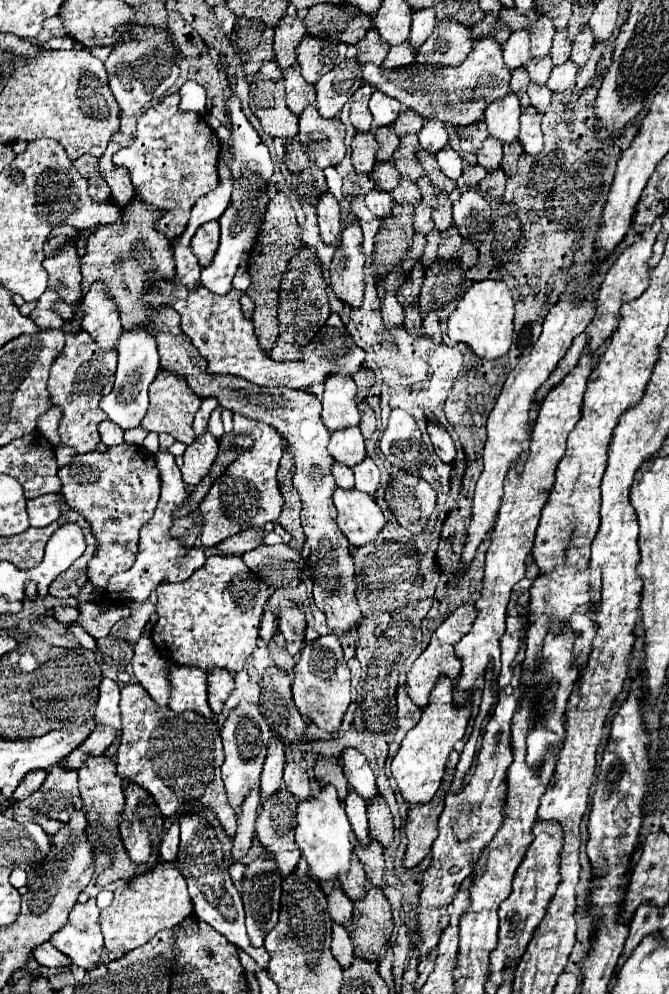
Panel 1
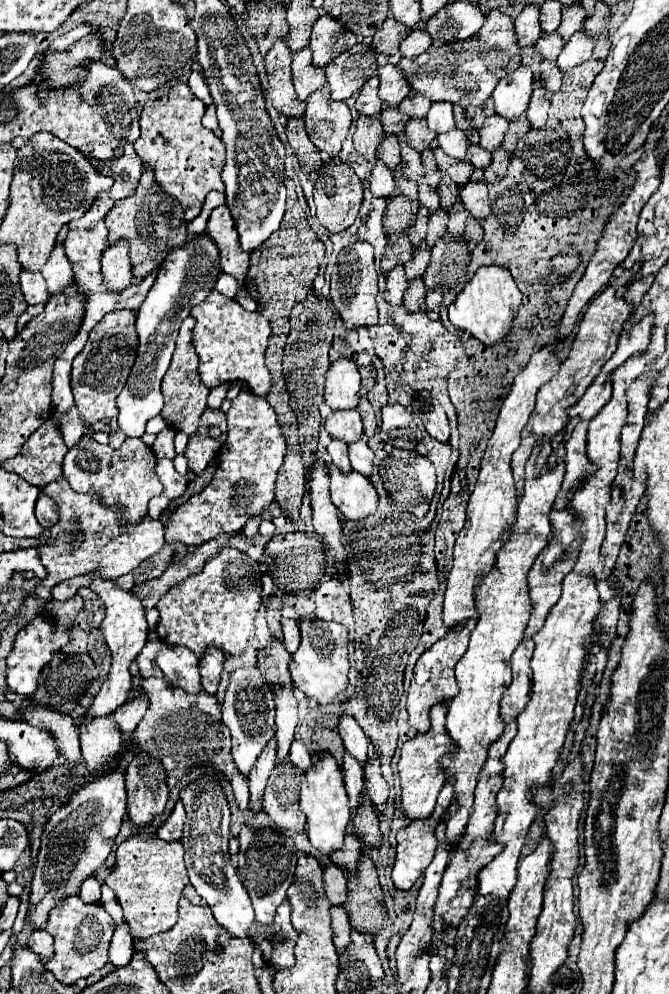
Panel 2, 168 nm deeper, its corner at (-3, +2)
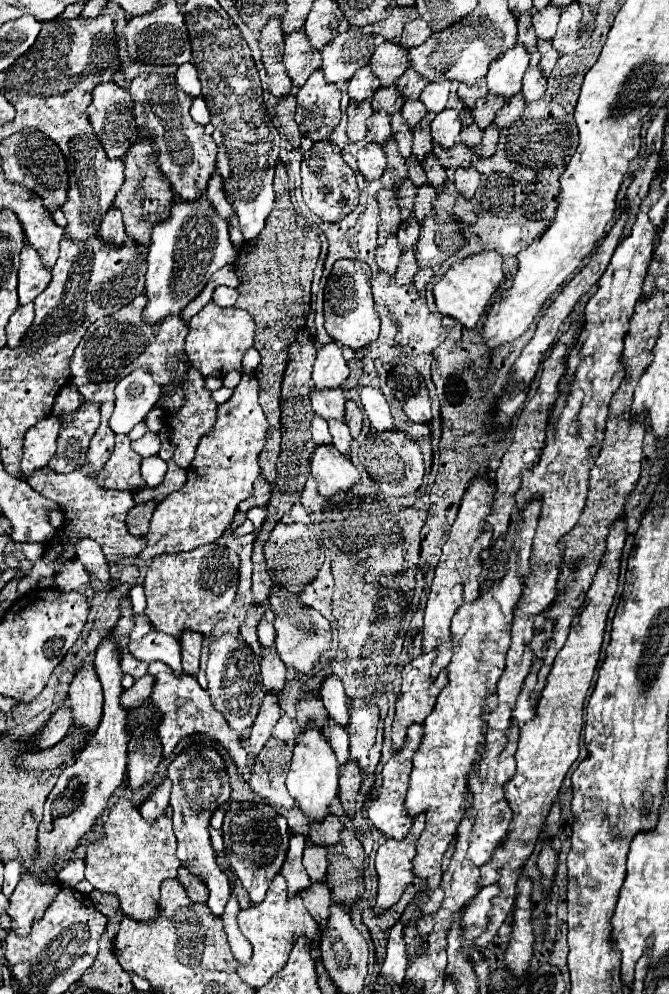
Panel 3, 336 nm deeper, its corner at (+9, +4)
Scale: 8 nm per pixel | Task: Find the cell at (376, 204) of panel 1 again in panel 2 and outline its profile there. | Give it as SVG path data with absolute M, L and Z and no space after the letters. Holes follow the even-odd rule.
M375 160L373 170L371 170L371 192L375 196L387 198L393 192L393 186L395 186L393 172L381 160Z

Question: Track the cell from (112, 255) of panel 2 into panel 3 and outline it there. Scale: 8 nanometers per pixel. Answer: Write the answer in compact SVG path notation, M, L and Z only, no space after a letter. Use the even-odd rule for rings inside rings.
M111 206L111 210L105 214L103 222L101 222L101 228L99 228L99 238L107 244L113 244L113 246L121 246L127 236L125 236L125 226L123 226L123 220L119 216L119 212Z

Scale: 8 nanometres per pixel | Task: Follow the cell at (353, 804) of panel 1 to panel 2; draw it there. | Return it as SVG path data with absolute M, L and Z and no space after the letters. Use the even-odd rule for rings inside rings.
M351 754L343 756L343 776L345 776L345 788L351 804L359 804L363 798L363 786L365 786L363 766Z

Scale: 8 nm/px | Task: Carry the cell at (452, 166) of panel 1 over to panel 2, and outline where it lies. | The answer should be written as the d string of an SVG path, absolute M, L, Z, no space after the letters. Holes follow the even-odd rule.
M453 128L449 132L439 134L437 142L449 156L453 156L457 160L465 160L465 152L467 152L469 142L467 142L467 136L465 136L465 132L461 128Z

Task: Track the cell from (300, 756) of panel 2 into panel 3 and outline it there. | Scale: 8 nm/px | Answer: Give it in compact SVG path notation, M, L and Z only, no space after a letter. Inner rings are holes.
M283 716L283 718L275 724L273 736L275 736L275 738L279 738L279 740L283 740L285 744L291 744L291 740L295 738L295 728L293 728L293 722L291 722L287 716Z

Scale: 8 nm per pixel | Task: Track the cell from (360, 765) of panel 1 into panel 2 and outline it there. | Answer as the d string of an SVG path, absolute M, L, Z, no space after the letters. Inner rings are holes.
M341 714L341 720L339 720L337 728L339 728L339 734L343 738L343 744L345 744L347 752L353 754L363 764L367 760L369 738L365 736L365 732L357 724L357 720L353 716L349 716L349 714Z

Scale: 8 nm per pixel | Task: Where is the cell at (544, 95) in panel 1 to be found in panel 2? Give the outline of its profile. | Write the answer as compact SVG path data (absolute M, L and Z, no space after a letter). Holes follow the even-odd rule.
M543 60L543 64L541 64L541 84L543 84L543 88L547 88L549 92L555 92L555 90L559 90L561 80L563 80L563 72L561 72L561 68L557 68L557 62Z

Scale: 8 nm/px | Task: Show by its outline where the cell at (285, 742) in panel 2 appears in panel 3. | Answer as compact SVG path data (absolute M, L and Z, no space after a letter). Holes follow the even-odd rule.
M265 648L263 660L261 660L261 678L263 678L265 690L273 694L281 694L285 686L285 674L287 674L287 668L283 666L283 662L279 662L275 648Z

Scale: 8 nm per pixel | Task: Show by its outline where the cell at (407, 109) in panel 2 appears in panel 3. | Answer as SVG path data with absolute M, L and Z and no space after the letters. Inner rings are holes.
M405 70L403 78L397 82L397 88L399 88L399 94L405 98L405 100L413 100L413 98L419 98L419 94L423 92L423 88L427 86L427 80L425 78L419 78L415 74L415 70Z

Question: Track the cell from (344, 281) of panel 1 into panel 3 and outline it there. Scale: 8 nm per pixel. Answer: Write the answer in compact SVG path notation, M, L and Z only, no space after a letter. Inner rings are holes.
M337 260L325 284L325 328L335 342L353 350L363 348L379 336L379 316L371 296L371 268L363 260Z

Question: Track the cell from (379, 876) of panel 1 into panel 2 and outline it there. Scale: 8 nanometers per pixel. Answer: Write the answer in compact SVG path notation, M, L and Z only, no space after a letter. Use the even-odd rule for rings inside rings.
M363 800L359 808L355 808L355 814L351 818L353 826L357 832L361 832L361 840L365 844L379 844L381 842L381 830L379 830L379 820L377 812L371 804L371 800Z

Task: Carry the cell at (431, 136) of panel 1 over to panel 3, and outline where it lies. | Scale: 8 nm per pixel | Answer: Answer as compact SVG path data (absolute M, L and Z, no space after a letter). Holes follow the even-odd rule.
M445 82L445 84L427 84L427 88L421 92L419 100L425 104L425 108L427 108L427 112L431 116L435 116L435 114L445 110L449 88L451 88L449 82Z

